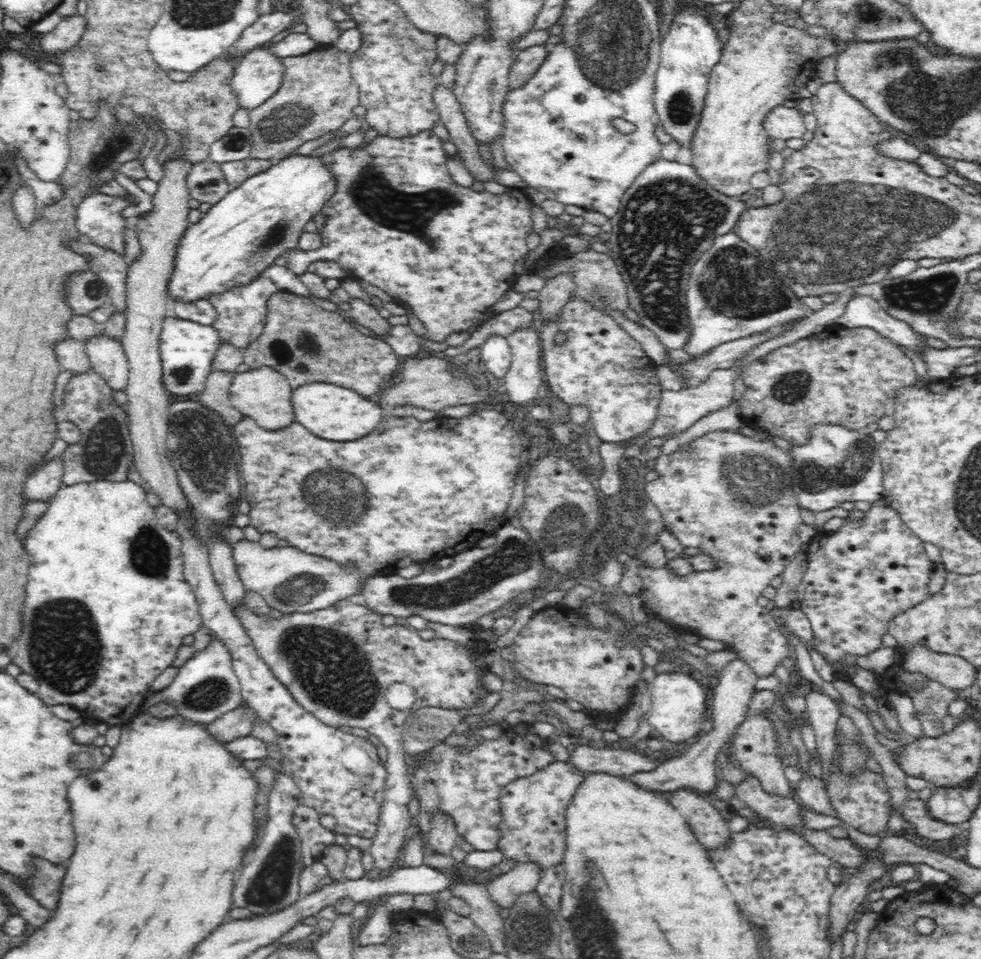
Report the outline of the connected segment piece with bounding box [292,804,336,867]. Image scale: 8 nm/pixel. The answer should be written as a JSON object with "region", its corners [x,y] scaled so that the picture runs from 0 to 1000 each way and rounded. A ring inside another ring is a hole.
{"region":[[[306,838],[298,848],[298,858],[304,868],[309,883],[309,903],[326,897],[332,882],[340,878],[343,868],[326,860],[325,850],[320,843]]]}

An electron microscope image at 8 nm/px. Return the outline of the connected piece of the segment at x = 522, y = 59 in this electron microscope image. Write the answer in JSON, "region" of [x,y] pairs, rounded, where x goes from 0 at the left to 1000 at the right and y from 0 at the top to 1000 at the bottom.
{"region":[[[559,47],[539,48],[534,52],[528,52],[526,64],[522,69],[518,90],[520,94],[530,92],[548,74],[548,71],[557,64]]]}

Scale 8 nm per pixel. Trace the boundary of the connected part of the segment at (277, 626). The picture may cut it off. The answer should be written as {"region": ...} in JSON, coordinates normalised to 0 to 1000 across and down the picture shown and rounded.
{"region":[[[349,625],[343,630],[319,638],[288,640],[285,645],[263,641],[252,631],[238,636],[249,657],[256,665],[265,686],[275,696],[279,705],[292,715],[300,730],[316,741],[334,757],[347,759],[371,759],[385,769],[396,782],[392,800],[394,810],[383,870],[378,874],[375,888],[381,895],[381,910],[404,904],[408,884],[414,876],[414,863],[418,861],[416,836],[420,832],[420,820],[416,799],[412,794],[415,786],[411,780],[411,759],[413,751],[423,740],[431,736],[449,738],[480,738],[487,733],[487,697],[476,682],[474,674],[454,665],[431,667],[426,658],[418,652],[392,653],[389,641],[373,631],[360,630]]]}

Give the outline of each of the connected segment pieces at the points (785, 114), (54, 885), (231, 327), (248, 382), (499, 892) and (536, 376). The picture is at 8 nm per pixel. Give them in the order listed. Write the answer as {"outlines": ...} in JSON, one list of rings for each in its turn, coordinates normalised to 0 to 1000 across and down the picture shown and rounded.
{"outlines":[[[[791,109],[778,127],[779,136],[786,146],[795,144],[818,144],[822,132],[820,132],[819,120],[814,113],[803,113]]],[[[44,895],[35,897],[35,911],[33,916],[25,918],[27,923],[31,926],[31,934],[39,940],[43,946],[55,950],[58,947],[62,934],[62,920],[65,913],[63,905],[55,905],[53,899]]],[[[268,286],[257,291],[250,297],[243,297],[229,306],[215,307],[211,312],[220,322],[221,331],[215,338],[224,349],[225,359],[235,359],[241,363],[250,364],[267,348],[272,336],[272,315],[275,308],[284,302],[281,295]]],[[[266,382],[255,387],[241,389],[234,401],[235,423],[271,448],[292,447],[302,440],[297,420],[298,404],[290,391],[278,384]]],[[[545,899],[527,900],[516,909],[496,922],[499,937],[510,948],[520,948],[532,933],[545,929],[552,905]]],[[[547,340],[524,344],[516,351],[521,363],[522,377],[515,394],[512,396],[520,419],[524,421],[538,420],[548,413],[548,405],[555,397],[555,386],[551,377],[551,361]]]]}

